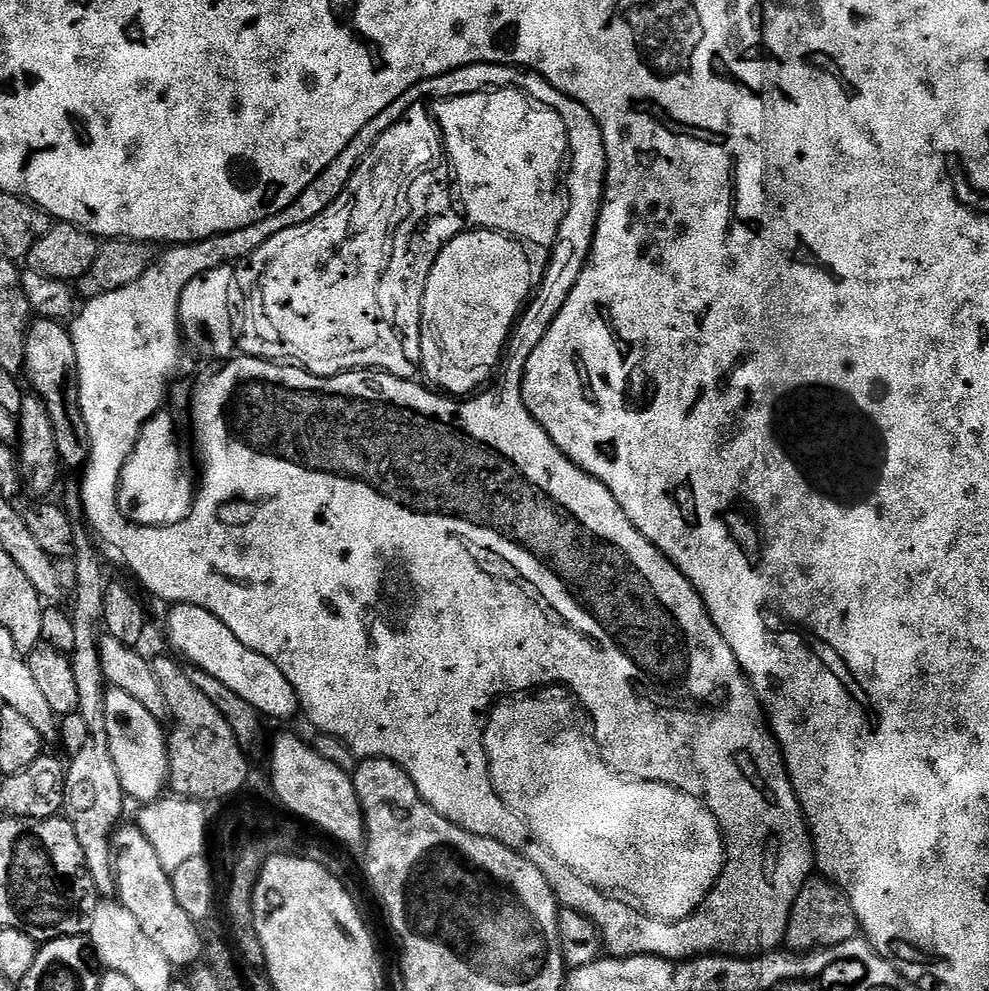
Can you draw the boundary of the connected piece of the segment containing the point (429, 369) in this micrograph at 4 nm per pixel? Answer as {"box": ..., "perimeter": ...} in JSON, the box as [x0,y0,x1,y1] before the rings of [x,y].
{"box":[421,229,540,396],"perimeter":[[[468,229],[454,237],[446,247],[439,252],[434,266],[431,268],[430,278],[426,282],[426,294],[423,296],[423,320],[422,320],[422,360],[421,371],[423,377],[430,380],[431,385],[437,386],[445,393],[452,396],[468,396],[474,391],[481,389],[482,385],[494,372],[499,360],[503,359],[507,344],[509,343],[512,329],[519,319],[520,313],[524,310],[528,301],[535,293],[540,277],[534,268],[530,266],[526,258],[527,250],[517,244],[512,244],[504,238],[500,238],[495,229]]]}

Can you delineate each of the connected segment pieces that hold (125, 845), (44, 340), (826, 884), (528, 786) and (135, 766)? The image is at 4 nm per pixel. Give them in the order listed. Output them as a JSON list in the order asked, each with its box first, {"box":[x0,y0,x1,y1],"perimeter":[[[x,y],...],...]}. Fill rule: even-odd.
[{"box":[114,826,204,970],"perimeter":[[[137,826],[124,828],[117,827],[114,833],[114,867],[116,869],[118,900],[124,905],[126,910],[130,910],[130,914],[134,914],[134,918],[138,918],[138,926],[141,933],[150,942],[154,942],[154,946],[158,946],[158,950],[162,950],[162,954],[166,954],[166,958],[172,963],[173,969],[185,970],[191,969],[193,966],[201,963],[200,955],[204,952],[204,936],[200,933],[201,925],[197,921],[190,918],[190,914],[186,914],[186,910],[182,910],[178,897],[174,894],[174,886],[172,885],[171,875],[162,868],[161,859],[158,853],[146,838],[146,834]]]},{"box":[26,319,90,470],"perimeter":[[[33,319],[28,329],[28,359],[26,373],[28,380],[36,387],[38,395],[44,399],[48,412],[52,415],[51,431],[56,438],[56,448],[60,451],[61,461],[77,470],[83,469],[89,462],[90,445],[88,429],[76,426],[68,417],[67,392],[74,388],[74,377],[77,375],[76,350],[72,333],[59,320]]]},{"box":[786,878,861,954],"perimeter":[[[827,878],[816,879],[809,879],[804,885],[796,899],[795,907],[792,908],[792,918],[788,923],[786,944],[796,954],[819,952],[821,948],[833,948],[847,940],[857,939],[861,931],[855,908],[848,901],[847,892]]]},{"box":[484,686,732,924],"perimeter":[[[549,686],[539,689],[535,694],[520,694],[515,698],[504,698],[493,703],[486,716],[484,744],[488,747],[488,768],[492,772],[492,784],[496,787],[496,793],[528,823],[528,828],[531,830],[534,839],[540,844],[544,844],[564,863],[564,872],[572,872],[572,876],[576,876],[576,880],[584,880],[584,884],[588,884],[588,888],[592,888],[592,892],[596,892],[596,896],[603,897],[603,900],[616,900],[616,904],[624,904],[624,908],[628,908],[628,912],[636,912],[636,916],[644,916],[644,920],[656,920],[656,924],[688,924],[688,920],[696,920],[696,916],[700,916],[700,912],[704,912],[704,908],[708,908],[708,900],[712,900],[712,896],[716,896],[716,892],[720,892],[720,888],[724,888],[724,880],[728,880],[728,872],[732,872],[732,862],[724,860],[724,852],[726,853],[725,829],[716,821],[716,815],[709,810],[707,803],[701,800],[700,797],[686,794],[681,788],[676,788],[672,784],[663,784],[660,780],[634,780],[631,776],[625,776],[623,772],[617,772],[605,757],[603,760],[592,749],[587,734],[580,729],[580,720],[576,717],[576,712],[578,713],[577,701],[573,699],[567,687],[564,686]]]},{"box":[106,687,169,805],"perimeter":[[[109,687],[106,698],[106,729],[109,735],[110,752],[117,763],[118,774],[125,797],[141,800],[141,805],[150,804],[165,795],[169,787],[168,736],[160,729],[161,721],[142,702],[137,702],[126,690]]]}]

